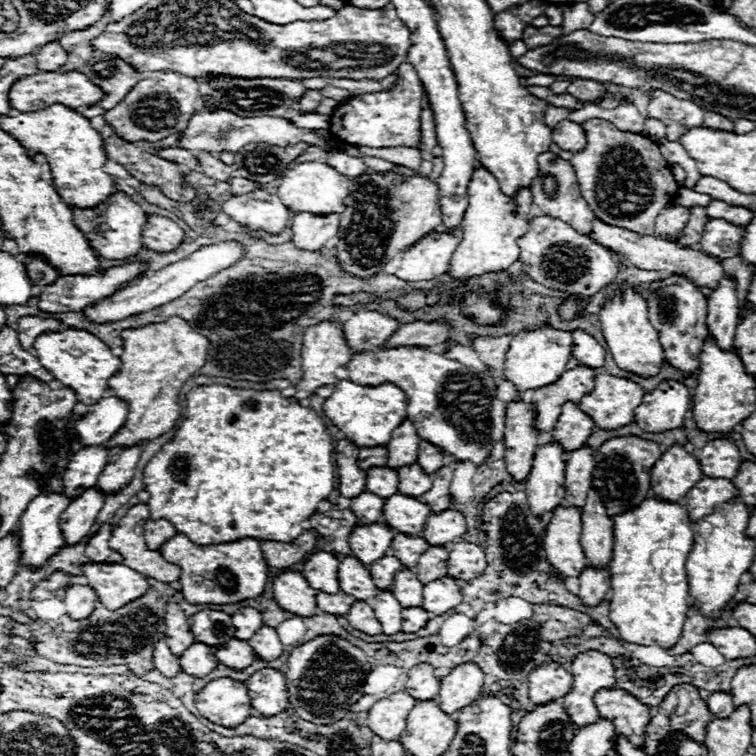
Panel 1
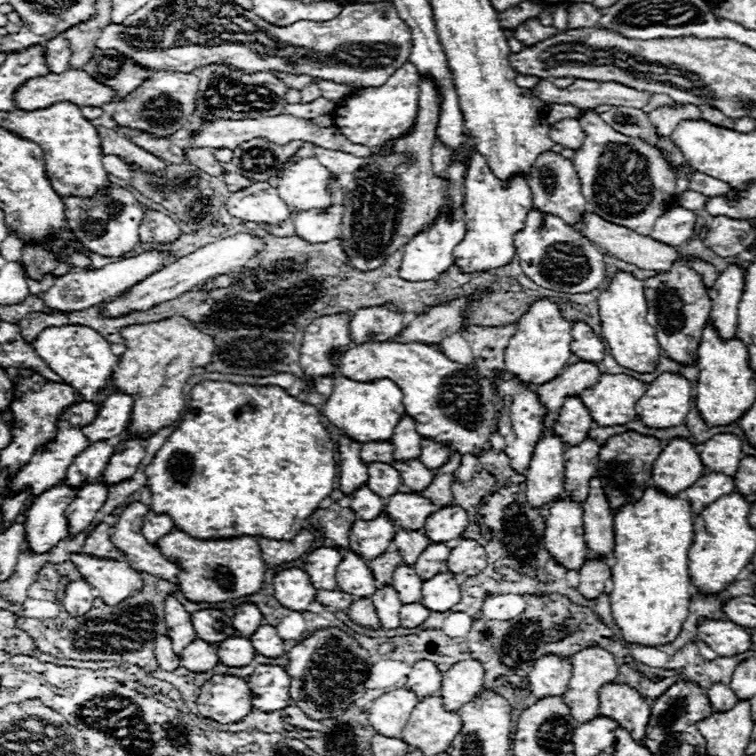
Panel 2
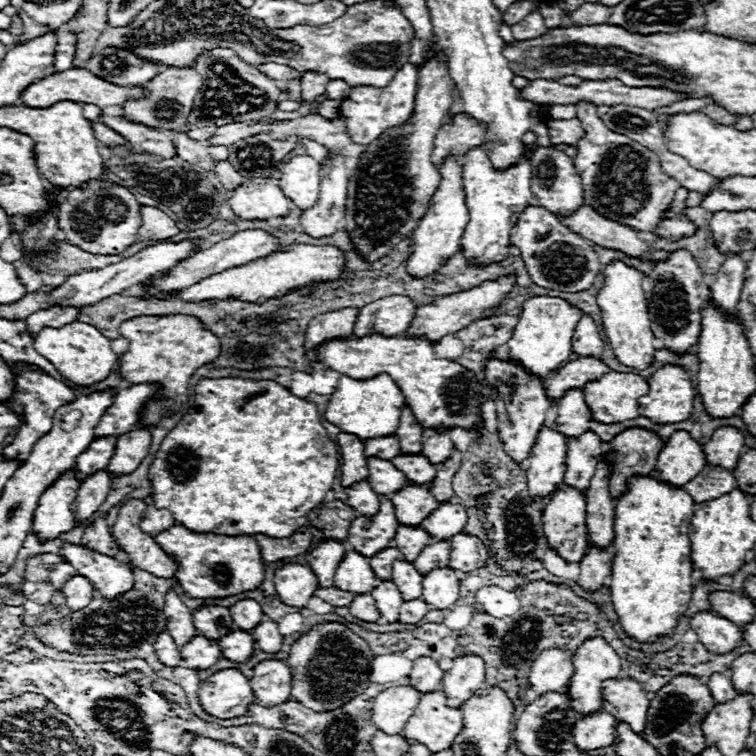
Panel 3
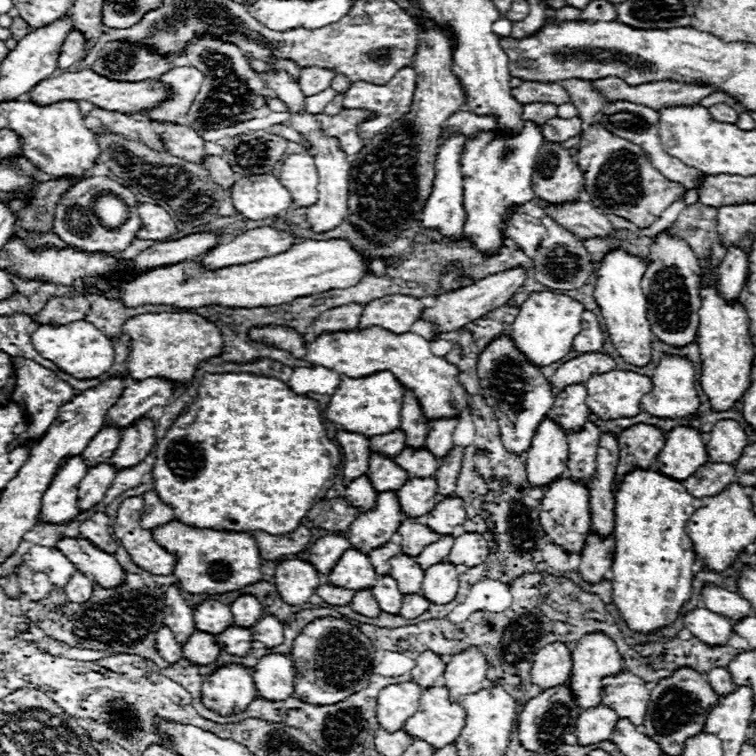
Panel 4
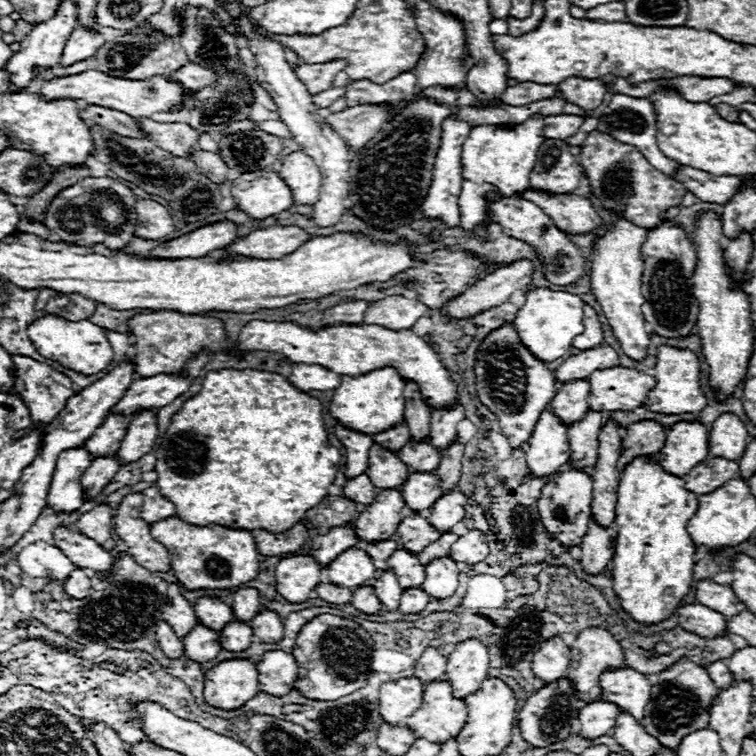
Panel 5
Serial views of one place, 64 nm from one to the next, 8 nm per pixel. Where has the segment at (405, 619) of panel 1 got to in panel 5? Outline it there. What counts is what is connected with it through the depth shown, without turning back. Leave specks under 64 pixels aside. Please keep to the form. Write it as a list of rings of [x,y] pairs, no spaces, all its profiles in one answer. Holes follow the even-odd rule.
[[[410,588],[410,590],[404,590],[398,610],[402,614],[418,614],[426,608],[428,602],[430,602],[430,596],[426,596],[422,588]]]

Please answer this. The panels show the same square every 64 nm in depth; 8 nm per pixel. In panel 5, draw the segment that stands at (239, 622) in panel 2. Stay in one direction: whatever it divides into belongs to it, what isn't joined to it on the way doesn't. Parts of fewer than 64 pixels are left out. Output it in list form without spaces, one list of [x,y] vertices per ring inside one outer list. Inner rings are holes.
[[[242,588],[242,590],[234,592],[230,608],[232,608],[236,620],[250,622],[264,606],[262,606],[260,596],[258,596],[258,592],[254,588]]]

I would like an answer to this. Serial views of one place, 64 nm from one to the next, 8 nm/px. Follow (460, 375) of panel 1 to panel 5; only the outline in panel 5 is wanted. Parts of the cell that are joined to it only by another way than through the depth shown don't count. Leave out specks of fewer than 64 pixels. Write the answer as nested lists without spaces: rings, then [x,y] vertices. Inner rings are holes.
[[[254,320],[246,324],[240,332],[240,346],[248,350],[266,350],[278,352],[280,356],[292,362],[304,364],[322,364],[332,372],[346,374],[346,376],[362,376],[366,372],[392,366],[400,372],[404,380],[414,380],[420,388],[422,400],[428,408],[450,408],[458,402],[456,384],[450,380],[450,370],[442,364],[440,356],[432,350],[432,346],[416,336],[412,330],[394,332],[384,326],[372,324],[358,324],[358,326],[334,326],[334,328],[320,328],[316,332],[308,332],[302,326],[290,322],[262,322]]]

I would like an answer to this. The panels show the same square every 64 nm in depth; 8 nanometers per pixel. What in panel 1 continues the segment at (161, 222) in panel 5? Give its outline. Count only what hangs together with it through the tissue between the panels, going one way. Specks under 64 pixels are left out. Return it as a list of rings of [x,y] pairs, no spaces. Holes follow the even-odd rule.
[[[148,216],[142,230],[144,246],[152,252],[172,252],[184,242],[184,238],[184,230],[176,222],[162,216]]]

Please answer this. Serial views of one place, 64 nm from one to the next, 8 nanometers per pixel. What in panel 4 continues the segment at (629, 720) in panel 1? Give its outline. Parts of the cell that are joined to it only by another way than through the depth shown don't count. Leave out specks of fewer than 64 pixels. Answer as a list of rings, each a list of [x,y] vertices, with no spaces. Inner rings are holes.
[[[622,672],[602,680],[602,704],[612,708],[618,718],[628,718],[634,726],[644,724],[648,702],[650,690],[646,688],[646,682],[634,674]]]

